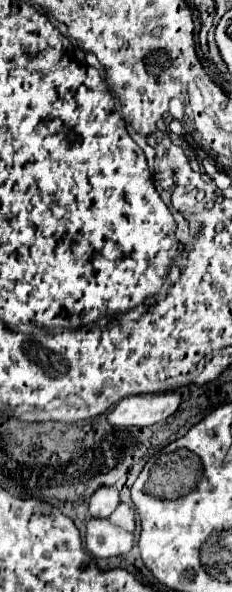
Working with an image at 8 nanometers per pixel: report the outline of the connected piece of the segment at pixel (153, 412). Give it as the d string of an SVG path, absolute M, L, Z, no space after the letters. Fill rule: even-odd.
M154 393L122 399L110 413L108 423L116 429L148 427L168 419L180 405L180 393Z

